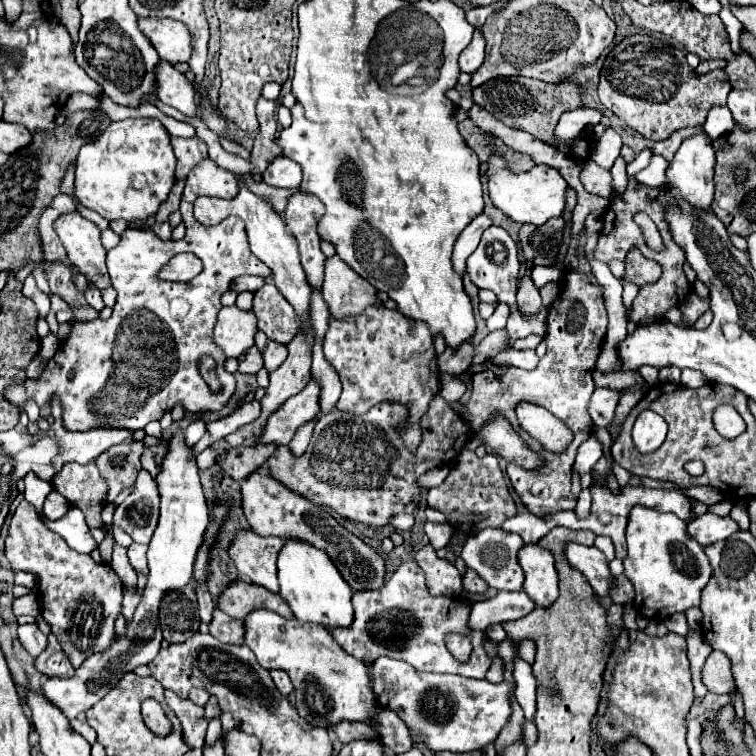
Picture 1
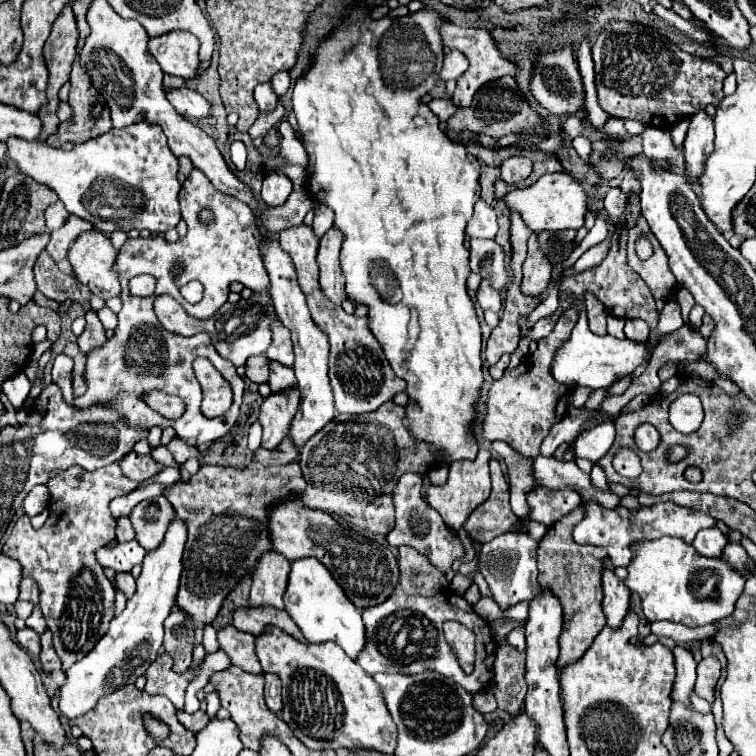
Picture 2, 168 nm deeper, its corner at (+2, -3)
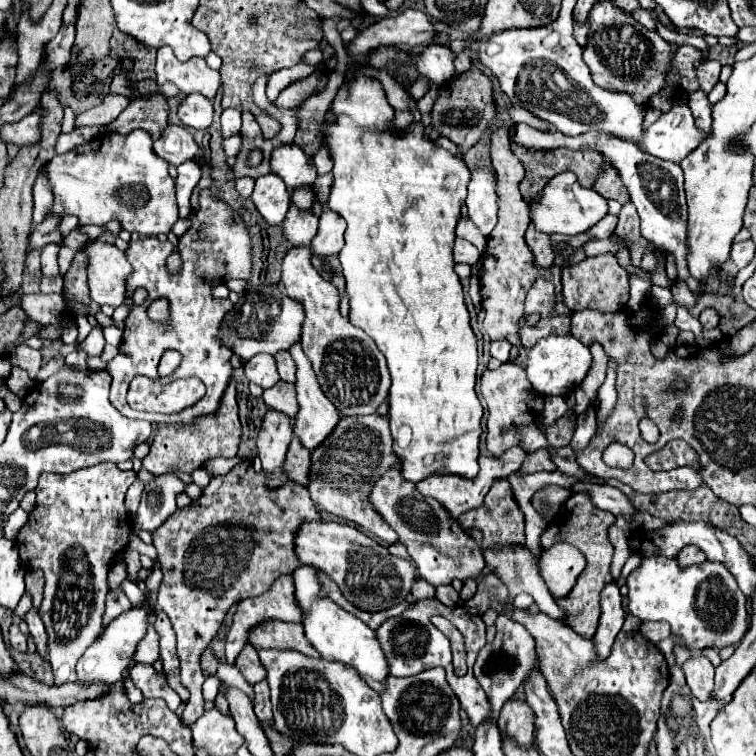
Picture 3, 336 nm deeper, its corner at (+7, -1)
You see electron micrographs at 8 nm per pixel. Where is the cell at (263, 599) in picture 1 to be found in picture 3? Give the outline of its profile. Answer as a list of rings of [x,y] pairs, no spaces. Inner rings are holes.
[[[273,621],[271,625],[259,625],[249,637],[255,649],[293,649],[307,657],[319,657],[317,649],[307,641],[303,625],[285,625],[283,621]]]

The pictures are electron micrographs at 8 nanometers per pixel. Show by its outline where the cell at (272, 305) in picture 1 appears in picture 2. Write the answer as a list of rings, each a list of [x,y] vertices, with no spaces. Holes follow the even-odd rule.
[[[278,317],[272,321],[270,329],[272,329],[272,343],[266,351],[266,357],[272,361],[278,361],[282,365],[292,367],[294,365],[294,351],[292,351],[290,329]]]

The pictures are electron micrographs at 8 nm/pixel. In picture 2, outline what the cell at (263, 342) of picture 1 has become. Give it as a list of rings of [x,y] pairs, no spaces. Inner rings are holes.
[[[270,361],[270,379],[268,379],[268,385],[272,387],[272,391],[282,391],[282,389],[288,389],[292,385],[296,385],[296,379],[294,379],[294,371],[282,363],[276,363],[276,361]]]

